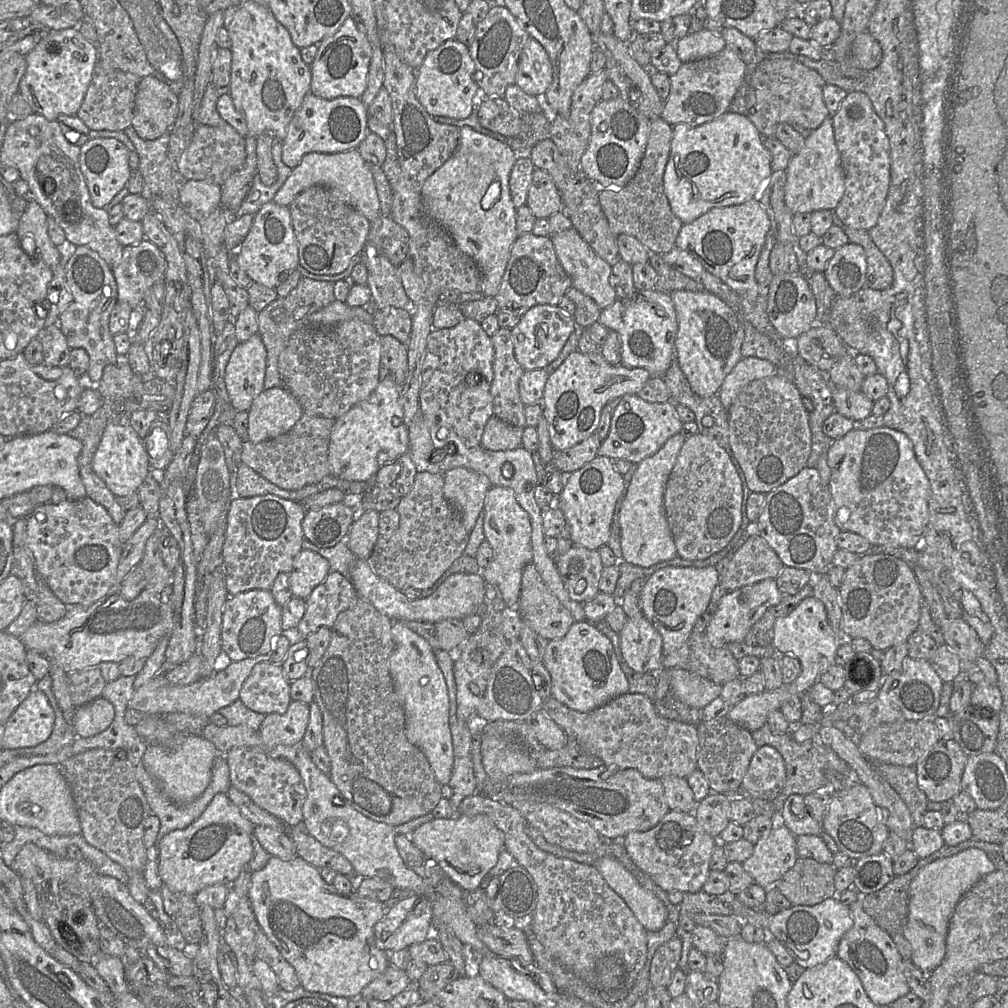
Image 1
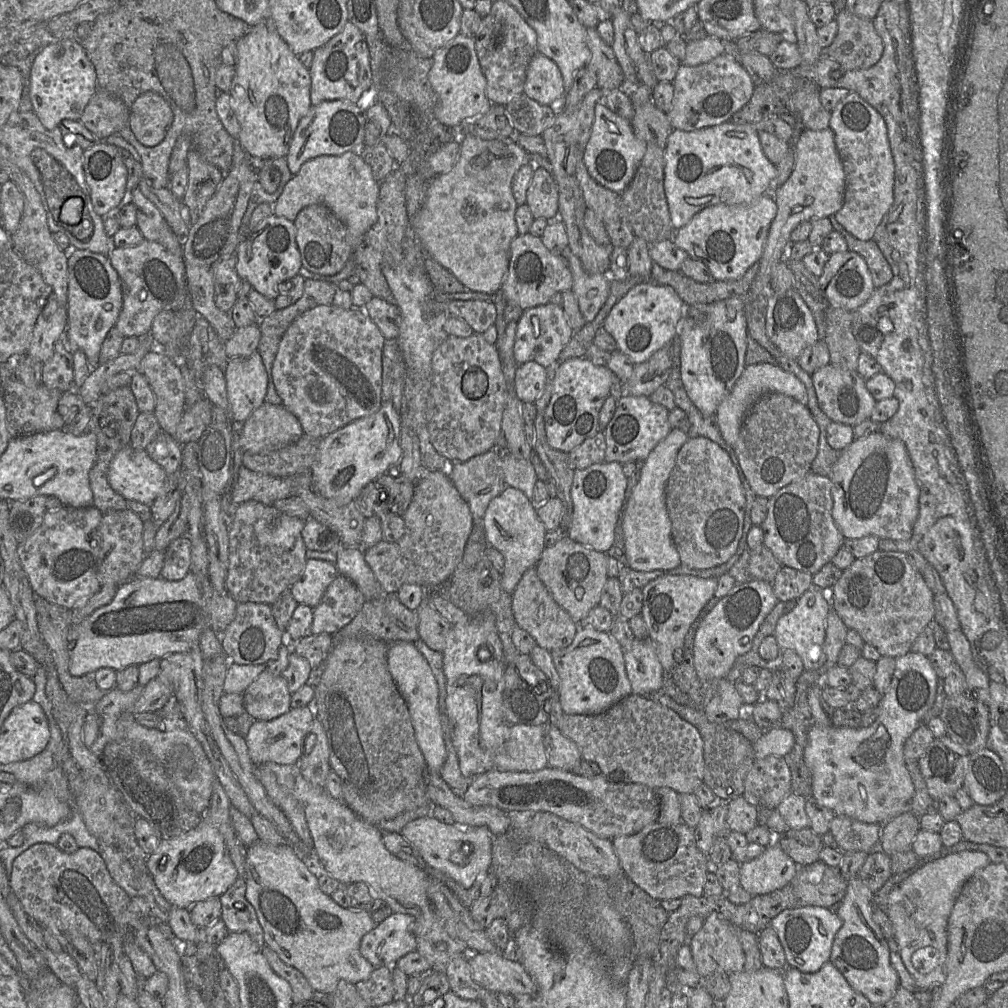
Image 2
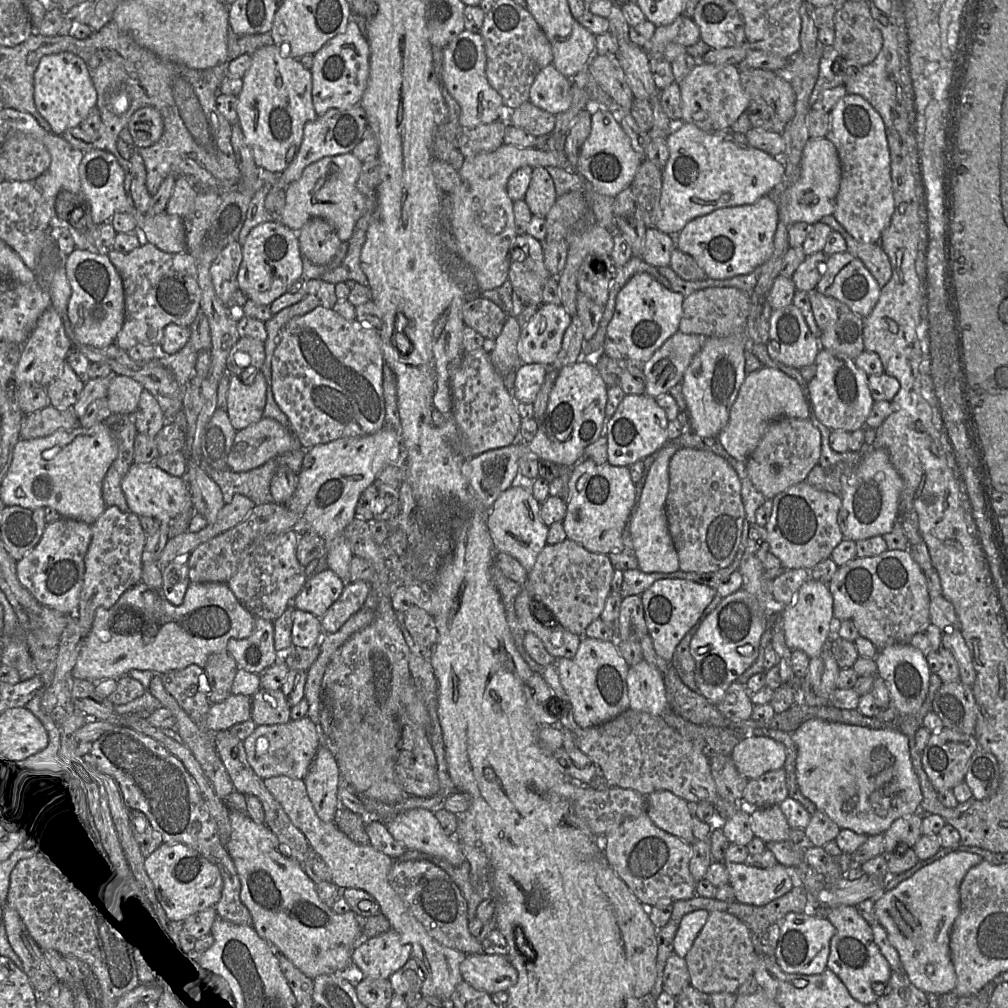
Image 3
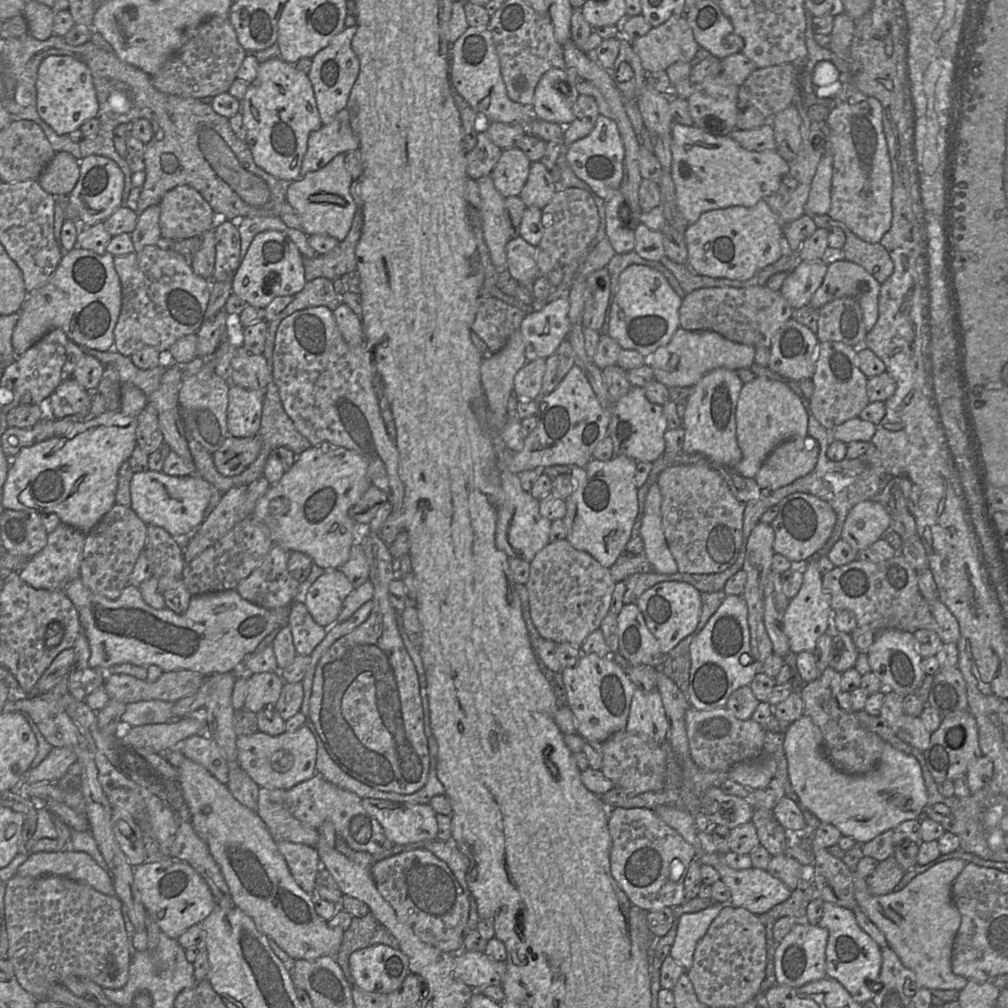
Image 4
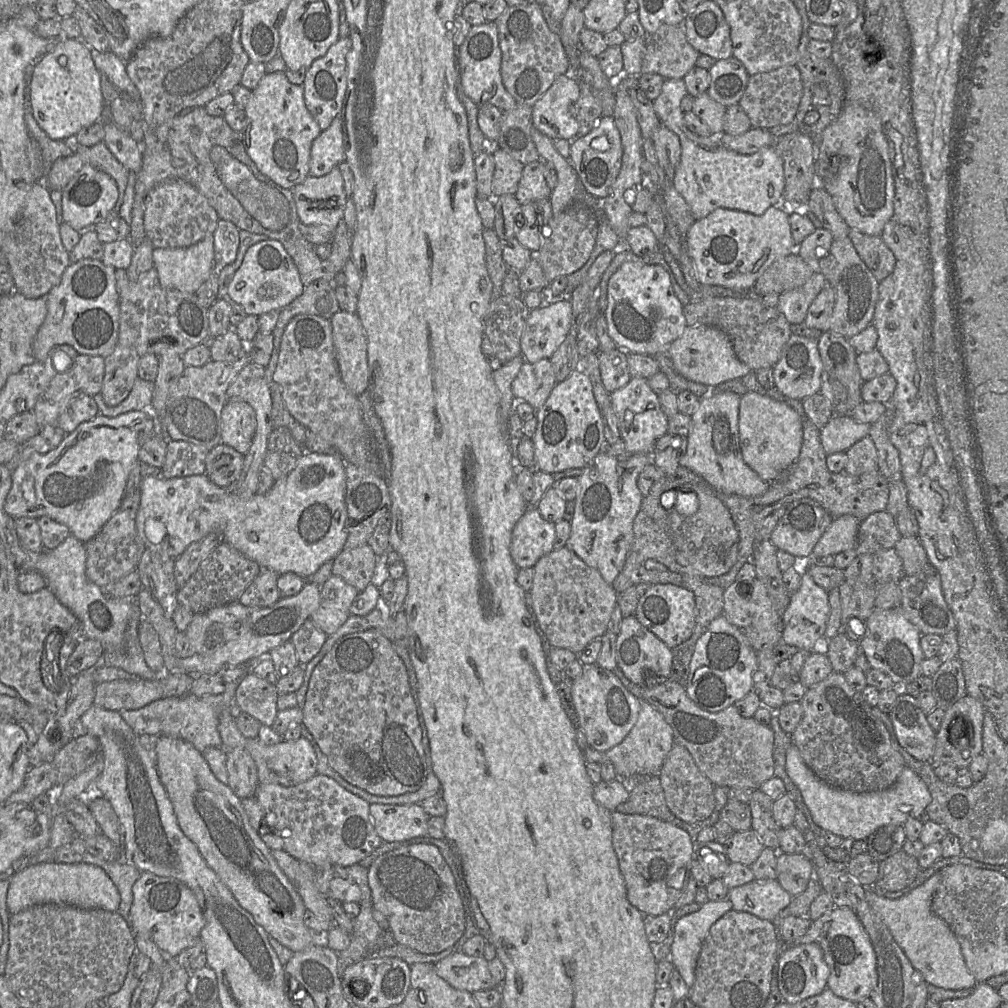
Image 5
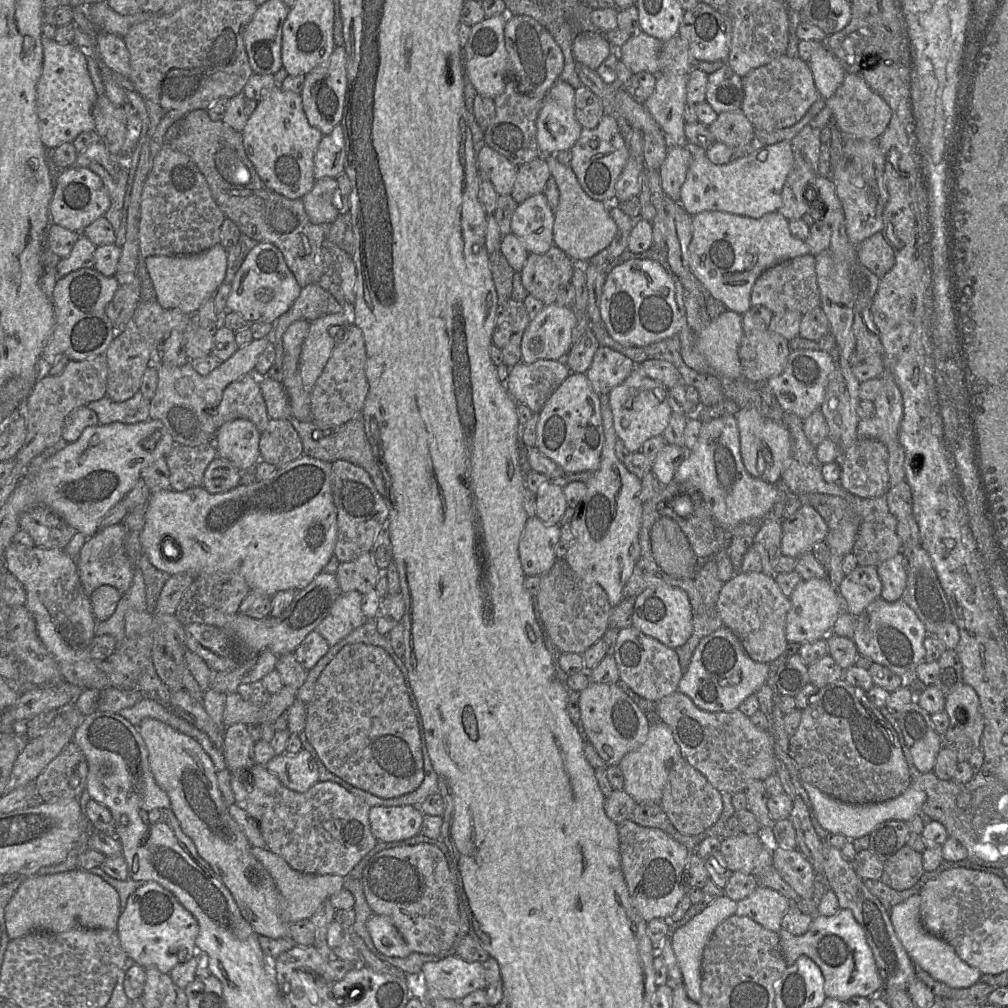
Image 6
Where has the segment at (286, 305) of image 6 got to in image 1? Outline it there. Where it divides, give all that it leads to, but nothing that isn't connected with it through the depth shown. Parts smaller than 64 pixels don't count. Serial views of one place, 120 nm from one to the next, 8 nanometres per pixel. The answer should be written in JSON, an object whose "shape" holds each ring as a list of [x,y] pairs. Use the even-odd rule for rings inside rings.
{"shape":[[[270,201],[254,215],[251,229],[236,251],[240,267],[253,282],[268,288],[276,288],[279,275],[285,270],[294,270],[299,264],[298,243],[292,226],[288,206]]]}

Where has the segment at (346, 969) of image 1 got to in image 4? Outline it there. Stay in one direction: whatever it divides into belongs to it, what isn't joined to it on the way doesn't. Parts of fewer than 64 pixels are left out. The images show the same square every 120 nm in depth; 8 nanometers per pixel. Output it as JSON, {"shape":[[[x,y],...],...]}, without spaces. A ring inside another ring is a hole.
{"shape":[[[183,757],[177,766],[184,800],[189,808],[192,826],[196,834],[207,844],[220,867],[235,906],[247,914],[262,934],[272,938],[291,960],[314,960],[322,956],[334,956],[338,952],[345,930],[340,926],[329,927],[314,908],[315,895],[305,892],[293,878],[287,862],[262,819],[242,805],[206,768]]]}

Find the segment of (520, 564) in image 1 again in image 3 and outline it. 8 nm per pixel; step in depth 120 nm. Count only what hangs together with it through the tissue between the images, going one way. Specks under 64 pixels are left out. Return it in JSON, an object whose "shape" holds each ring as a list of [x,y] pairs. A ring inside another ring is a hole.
{"shape":[[[520,479],[520,483],[520,485],[514,485],[505,490],[494,502],[488,515],[488,528],[496,552],[502,551],[511,555],[529,572],[533,568],[538,554],[547,545],[549,526],[540,517],[541,503],[531,492],[531,481]]]}

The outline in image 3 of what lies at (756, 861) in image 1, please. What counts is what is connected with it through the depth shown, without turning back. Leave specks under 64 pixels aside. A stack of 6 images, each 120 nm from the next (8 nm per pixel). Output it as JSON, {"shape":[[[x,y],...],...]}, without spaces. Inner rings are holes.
{"shape":[[[725,863],[729,884],[739,903],[763,906],[788,893],[796,879],[790,868],[779,863],[769,868],[758,868],[746,863]]]}

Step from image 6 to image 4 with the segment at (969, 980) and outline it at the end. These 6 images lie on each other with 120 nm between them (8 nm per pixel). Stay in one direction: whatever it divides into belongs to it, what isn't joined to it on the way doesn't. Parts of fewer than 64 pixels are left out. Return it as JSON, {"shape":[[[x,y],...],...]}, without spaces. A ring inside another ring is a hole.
{"shape":[[[951,859],[940,862],[927,871],[914,877],[902,890],[885,895],[873,895],[869,892],[865,878],[853,873],[855,899],[858,906],[885,936],[888,946],[896,953],[902,964],[913,971],[918,982],[930,989],[961,991],[969,980],[954,974],[951,956],[955,935],[961,924],[961,914],[952,899],[952,884],[967,862]]]}

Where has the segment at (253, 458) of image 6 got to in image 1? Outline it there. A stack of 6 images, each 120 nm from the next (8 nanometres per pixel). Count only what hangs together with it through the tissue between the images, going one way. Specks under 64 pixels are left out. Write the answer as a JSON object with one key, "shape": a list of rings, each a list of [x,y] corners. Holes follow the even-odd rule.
{"shape":[[[259,333],[239,343],[230,356],[225,370],[225,384],[237,412],[249,411],[254,399],[264,389],[267,351]]]}

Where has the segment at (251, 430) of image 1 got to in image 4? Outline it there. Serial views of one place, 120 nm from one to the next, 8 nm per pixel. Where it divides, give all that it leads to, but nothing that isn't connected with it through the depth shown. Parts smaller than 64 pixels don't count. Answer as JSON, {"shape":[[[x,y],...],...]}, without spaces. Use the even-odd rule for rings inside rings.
{"shape":[[[228,436],[222,446],[212,454],[214,464],[220,474],[226,477],[242,473],[252,464],[261,450],[258,436]]]}

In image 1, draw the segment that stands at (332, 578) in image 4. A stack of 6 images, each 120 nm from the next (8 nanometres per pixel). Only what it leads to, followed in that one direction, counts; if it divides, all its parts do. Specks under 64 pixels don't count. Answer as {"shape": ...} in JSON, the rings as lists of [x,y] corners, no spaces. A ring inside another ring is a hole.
{"shape":[[[302,549],[289,572],[290,590],[294,597],[306,599],[331,572],[328,560],[318,553]]]}

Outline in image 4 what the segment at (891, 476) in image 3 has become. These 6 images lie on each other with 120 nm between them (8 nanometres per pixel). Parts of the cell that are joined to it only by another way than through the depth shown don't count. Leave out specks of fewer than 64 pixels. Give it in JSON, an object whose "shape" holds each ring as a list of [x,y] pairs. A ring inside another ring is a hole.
{"shape":[[[862,501],[849,511],[841,539],[860,553],[884,537],[890,530],[890,523],[891,515],[885,506],[873,501]]]}

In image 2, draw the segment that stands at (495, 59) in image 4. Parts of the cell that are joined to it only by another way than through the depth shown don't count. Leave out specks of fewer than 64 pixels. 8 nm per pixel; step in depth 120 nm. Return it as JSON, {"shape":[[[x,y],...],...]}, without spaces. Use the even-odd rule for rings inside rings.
{"shape":[[[459,33],[438,49],[432,57],[428,79],[437,96],[434,117],[449,127],[458,127],[486,114],[493,105],[486,96],[486,80],[478,61],[474,38]]]}

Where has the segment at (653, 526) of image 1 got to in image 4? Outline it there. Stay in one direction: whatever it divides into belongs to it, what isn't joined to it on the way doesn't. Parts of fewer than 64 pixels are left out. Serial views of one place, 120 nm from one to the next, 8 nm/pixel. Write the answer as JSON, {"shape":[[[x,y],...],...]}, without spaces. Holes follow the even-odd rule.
{"shape":[[[656,482],[650,486],[646,496],[641,536],[646,557],[653,571],[660,574],[675,574],[678,567],[663,532],[661,503],[662,495]]]}

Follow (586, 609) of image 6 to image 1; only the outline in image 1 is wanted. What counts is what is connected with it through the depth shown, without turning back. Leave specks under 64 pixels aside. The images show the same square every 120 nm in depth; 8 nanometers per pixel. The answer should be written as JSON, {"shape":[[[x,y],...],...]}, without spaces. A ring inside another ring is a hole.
{"shape":[[[573,544],[567,552],[553,557],[553,560],[572,600],[584,604],[600,592],[603,565],[597,550]]]}

